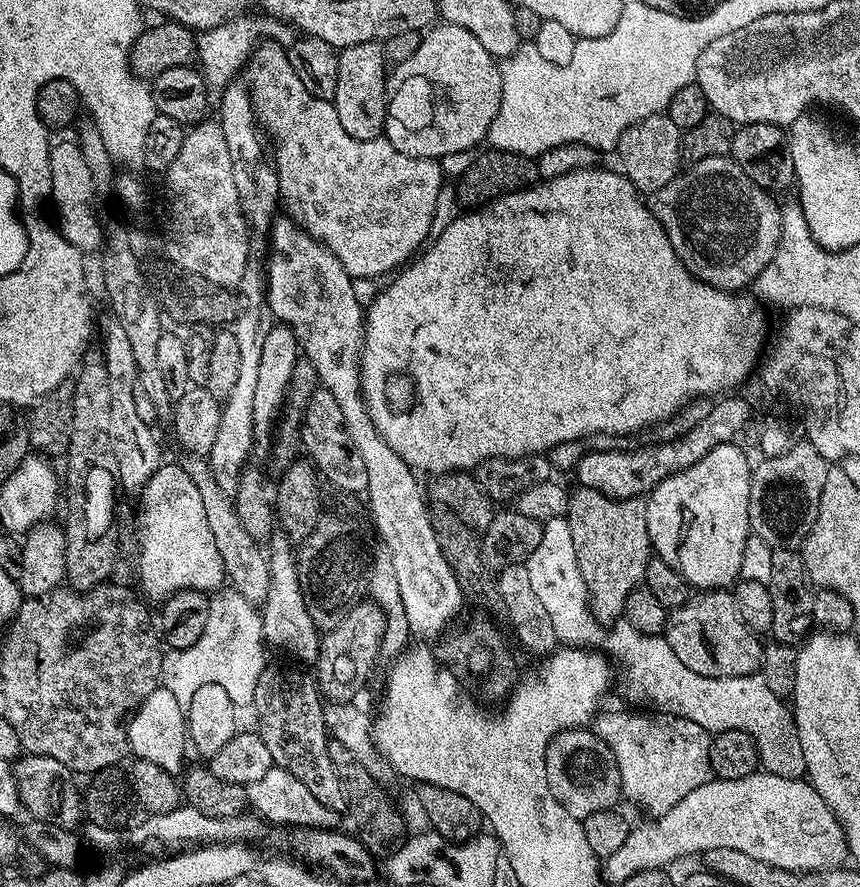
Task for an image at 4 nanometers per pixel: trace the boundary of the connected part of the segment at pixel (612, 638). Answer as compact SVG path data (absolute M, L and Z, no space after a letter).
M564 516L550 518L543 521L543 525L542 542L538 542L526 563L534 595L541 600L546 614L550 614L550 622L554 622L557 641L607 653L618 669L621 694L637 709L665 716L681 716L690 722L698 722L698 726L705 728L709 734L726 730L750 733L755 738L759 765L763 771L799 779L806 774L792 713L783 699L769 689L760 672L738 678L710 678L694 674L694 670L682 666L678 654L670 650L670 642L662 634L642 634L623 618L605 631L593 618L588 606L588 591L574 554L574 538L570 538L567 519Z

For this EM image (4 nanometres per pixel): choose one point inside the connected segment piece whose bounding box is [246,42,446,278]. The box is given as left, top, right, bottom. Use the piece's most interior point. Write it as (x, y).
(372, 206)

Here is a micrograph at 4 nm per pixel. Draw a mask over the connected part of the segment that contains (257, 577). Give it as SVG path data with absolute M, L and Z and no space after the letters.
M185 455L181 459L181 468L186 470L202 497L203 510L206 511L206 522L210 526L210 532L214 534L215 546L218 547L219 557L222 558L225 577L233 590L244 596L255 606L263 605L266 594L269 593L269 566L267 555L261 545L254 540L242 527L238 518L236 506L231 495L218 485L213 472L205 457Z

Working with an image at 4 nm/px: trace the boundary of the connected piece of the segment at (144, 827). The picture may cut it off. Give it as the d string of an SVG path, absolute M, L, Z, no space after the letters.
M181 806L166 814L149 815L144 819L148 820L142 821L137 828L132 828L121 836L115 832L115 827L89 823L88 840L96 848L120 848L123 844L136 848L139 844L152 844L155 840L160 844L180 843L184 844L180 846L202 846L207 842L252 842L248 840L264 836L270 831L268 821L261 820L251 810L240 812L234 818L206 818L206 814L201 814L199 810Z

